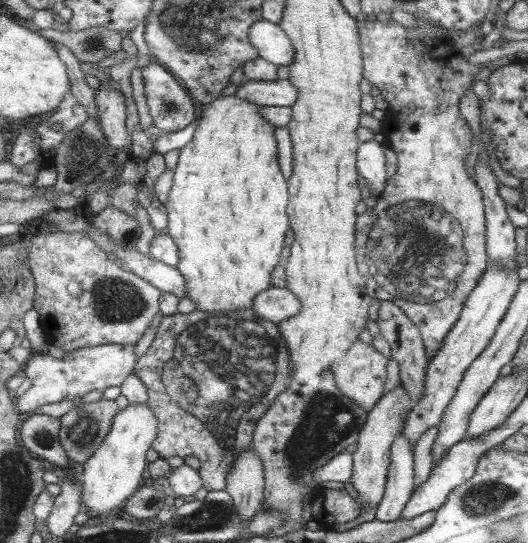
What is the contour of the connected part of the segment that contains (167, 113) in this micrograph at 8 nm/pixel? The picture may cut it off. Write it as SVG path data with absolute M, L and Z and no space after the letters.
M151 61L140 69L145 103L152 119L162 133L182 130L194 120L194 106L190 96L180 90L170 72Z

